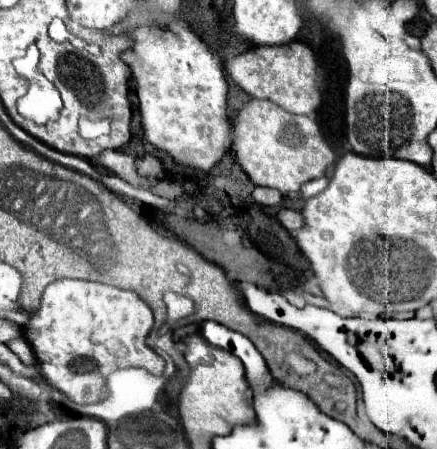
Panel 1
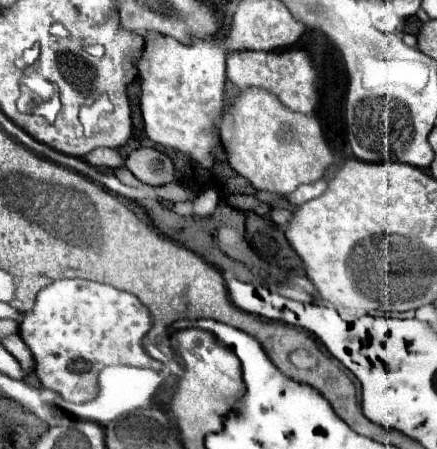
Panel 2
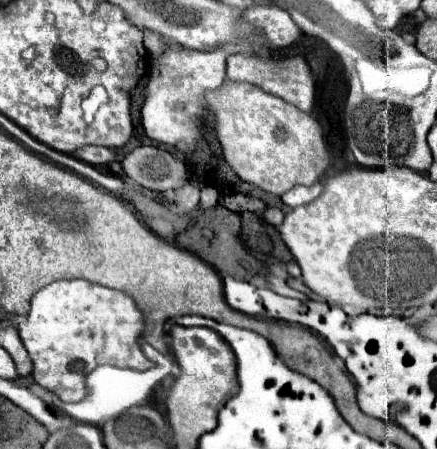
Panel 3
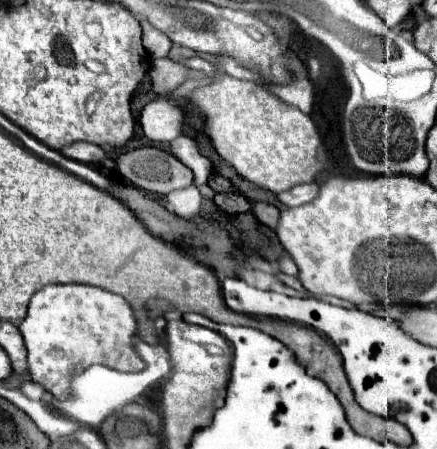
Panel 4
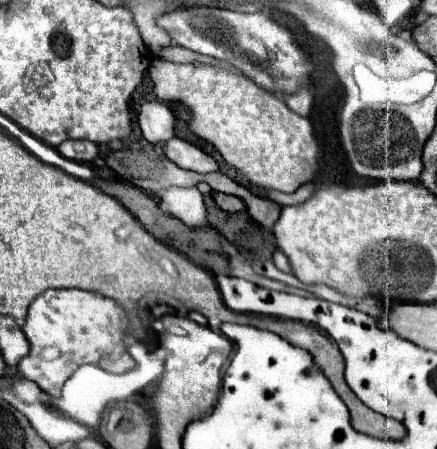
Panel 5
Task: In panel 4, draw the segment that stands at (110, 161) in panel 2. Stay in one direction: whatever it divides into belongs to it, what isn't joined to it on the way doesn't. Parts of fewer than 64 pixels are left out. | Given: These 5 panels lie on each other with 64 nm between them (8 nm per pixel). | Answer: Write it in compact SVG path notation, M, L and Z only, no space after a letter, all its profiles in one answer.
M74 142L74 144L64 146L60 152L64 156L78 160L78 162L84 162L84 164L96 164L102 158L106 158L106 152L100 146L90 144L90 142Z

